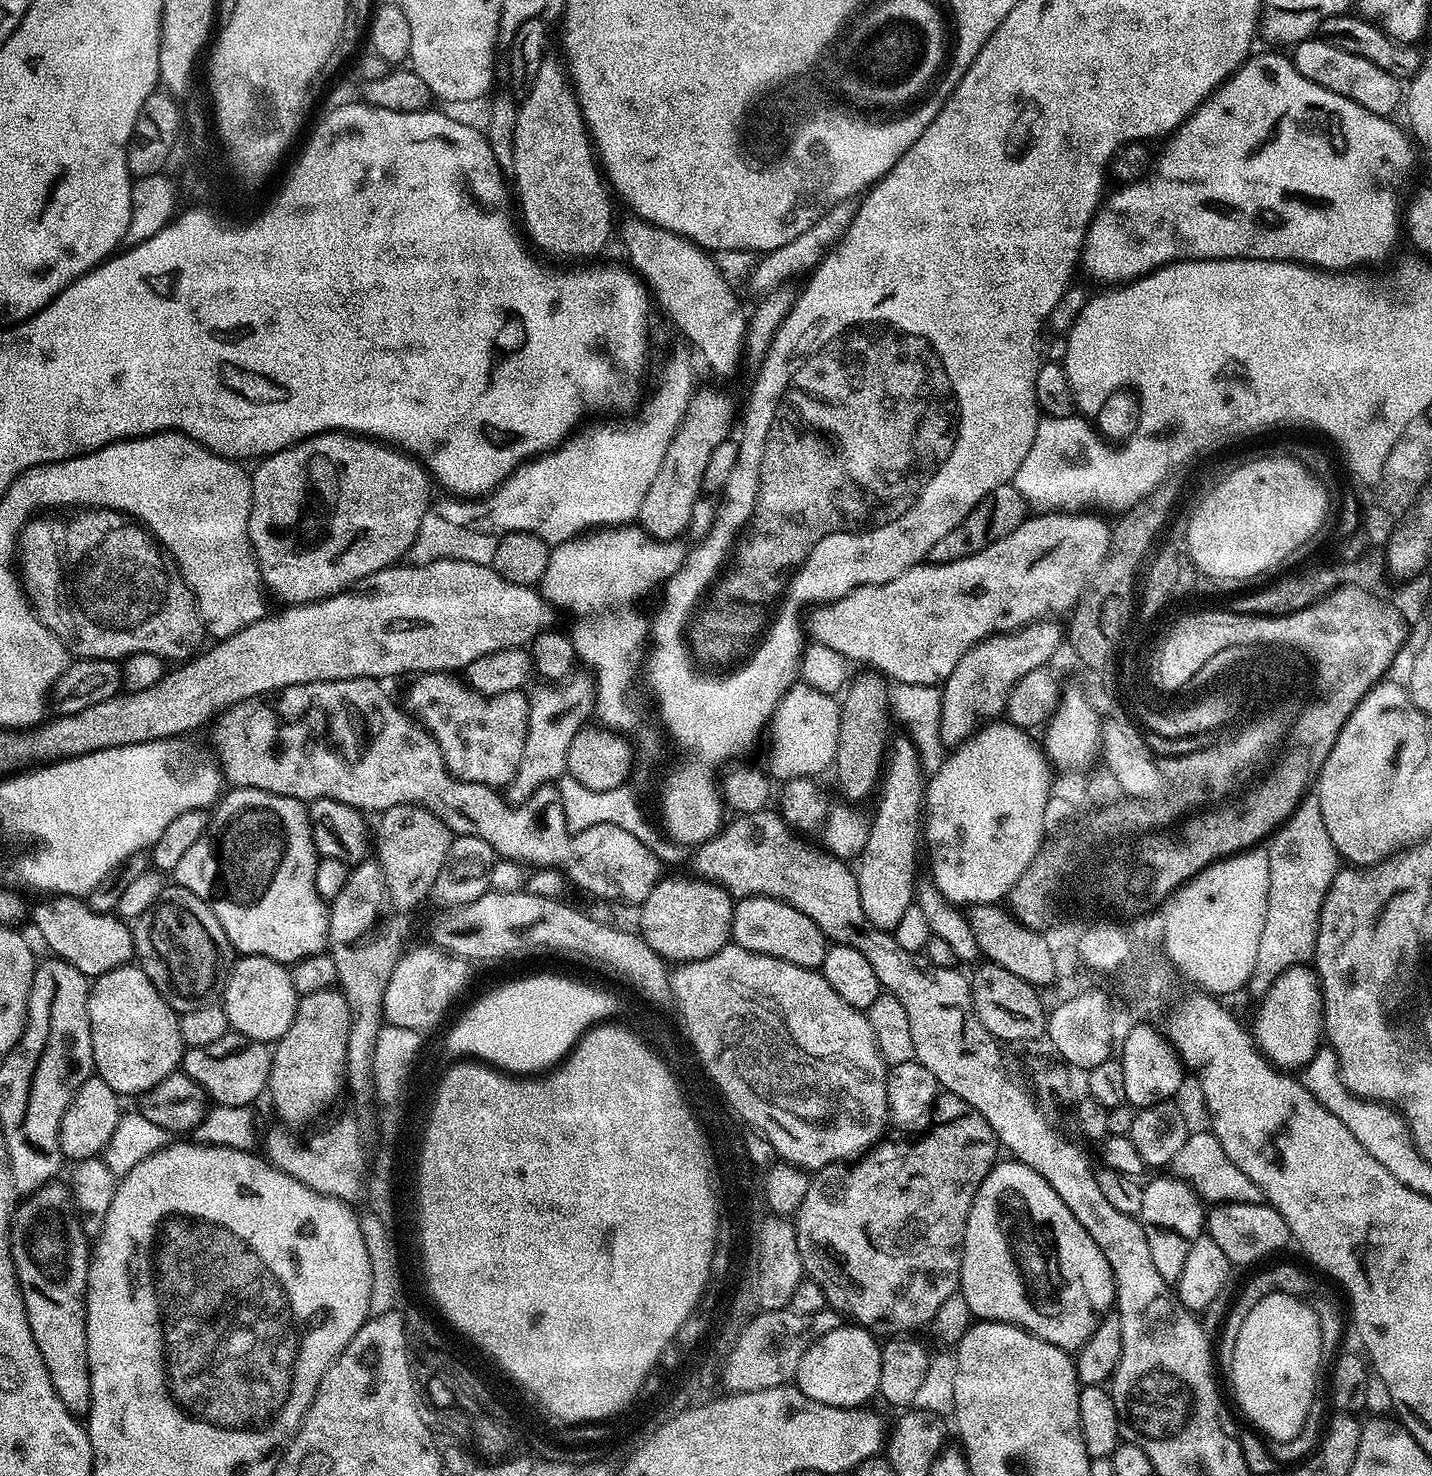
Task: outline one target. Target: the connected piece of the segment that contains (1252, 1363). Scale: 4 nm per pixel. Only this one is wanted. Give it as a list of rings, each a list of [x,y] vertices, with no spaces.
[[[1275,1292],[1266,1298],[1262,1298],[1262,1302],[1258,1302],[1258,1306],[1254,1306],[1254,1310],[1250,1310],[1250,1314],[1246,1314],[1246,1322],[1242,1322],[1242,1330],[1238,1330],[1238,1338],[1234,1342],[1234,1358],[1230,1365],[1230,1371],[1232,1371],[1232,1388],[1236,1391],[1236,1400],[1240,1403],[1241,1410],[1248,1415],[1248,1420],[1252,1423],[1249,1425],[1272,1442],[1290,1442],[1294,1438],[1298,1438],[1298,1434],[1308,1421],[1307,1414],[1310,1413],[1311,1402],[1317,1399],[1318,1396],[1318,1392],[1316,1392],[1316,1375],[1320,1372],[1320,1356],[1322,1357],[1324,1352],[1322,1338],[1320,1337],[1322,1320],[1318,1312],[1315,1312],[1306,1301],[1307,1299],[1299,1296],[1291,1296],[1281,1292]]]

